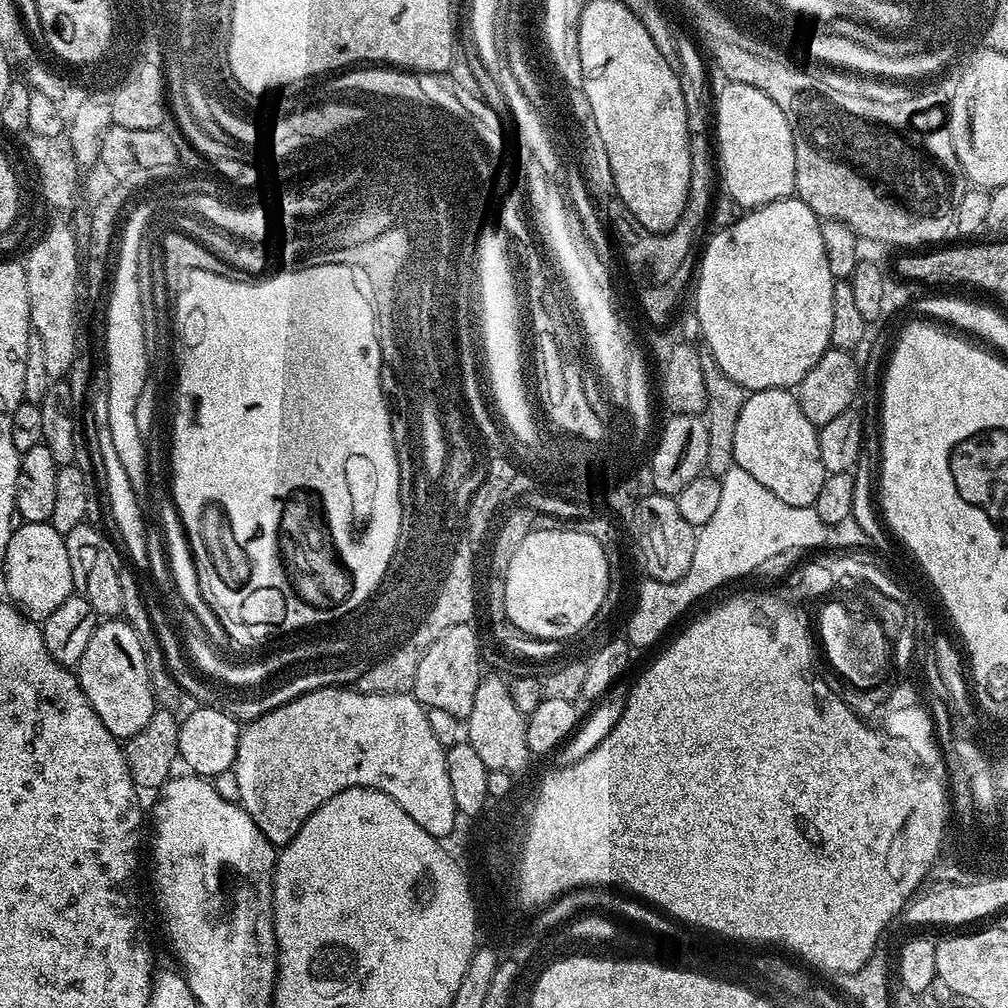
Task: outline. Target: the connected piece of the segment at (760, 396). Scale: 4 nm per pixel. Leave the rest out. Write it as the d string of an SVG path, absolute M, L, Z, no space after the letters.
M786 388L752 392L745 399L734 430L734 458L735 467L746 470L790 506L815 505L826 477L817 425L802 414L800 401Z

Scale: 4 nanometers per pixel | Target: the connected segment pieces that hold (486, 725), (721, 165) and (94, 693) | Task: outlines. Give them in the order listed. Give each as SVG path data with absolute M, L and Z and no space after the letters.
M485 675L478 686L478 694L474 696L474 707L466 718L466 742L474 746L474 750L482 762L486 762L489 772L506 770L519 774L533 759L530 746L526 742L526 717L514 706L514 698L510 696L508 684L496 676Z
M725 83L725 88L721 90L720 97L714 100L714 144L718 149L718 168L722 173L722 188L732 195L732 200L736 204L741 204L741 209L751 210L753 208L761 208L763 204L769 204L775 200L787 200L796 191L796 164L795 164L795 139L792 136L790 123L787 122L785 114L780 107L771 100L766 94L762 94L762 90L758 90L754 86L746 86L745 84Z
M108 618L97 623L90 642L78 665L80 689L86 694L94 714L102 718L102 726L121 741L128 741L146 726L158 709L152 693L152 676L148 673L148 660L144 657L144 644L140 636L124 618Z

